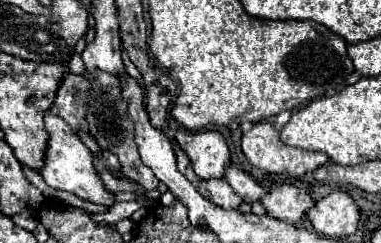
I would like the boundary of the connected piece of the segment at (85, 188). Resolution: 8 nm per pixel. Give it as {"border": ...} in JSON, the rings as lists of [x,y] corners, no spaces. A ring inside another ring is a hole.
{"border":[[[46,111],[44,117],[44,127],[48,133],[48,143],[46,143],[46,153],[42,159],[42,167],[38,169],[38,173],[42,175],[42,179],[52,187],[52,189],[62,189],[62,191],[70,191],[86,201],[92,203],[100,203],[100,205],[112,205],[114,203],[114,195],[110,195],[94,165],[92,165],[92,153],[88,151],[88,147],[80,141],[80,137],[56,115],[52,115],[50,111]]]}

